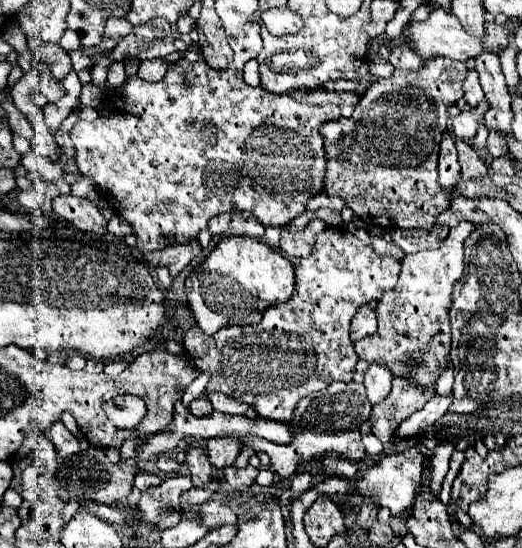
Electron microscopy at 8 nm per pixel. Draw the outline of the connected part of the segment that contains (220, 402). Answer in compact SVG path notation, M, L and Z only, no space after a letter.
M212 392L212 394L208 394L208 396L210 396L208 402L212 404L212 408L218 410L218 412L222 412L222 414L238 414L238 416L246 416L246 418L254 418L254 416L256 416L254 408L246 406L246 404L240 402L240 400L234 400L234 398L224 396L224 394L220 394L220 392Z

